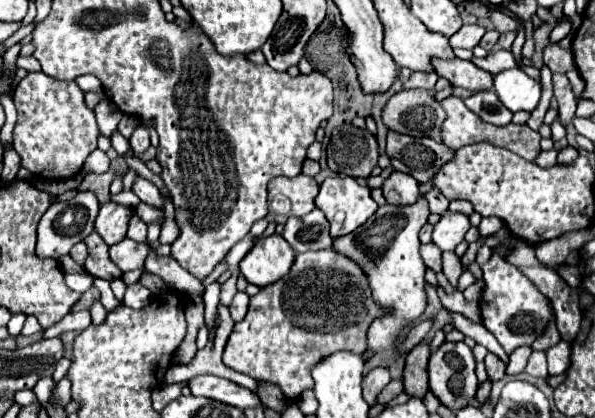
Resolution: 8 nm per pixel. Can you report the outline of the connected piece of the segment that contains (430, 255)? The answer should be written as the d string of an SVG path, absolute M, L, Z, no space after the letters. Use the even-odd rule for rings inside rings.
M433 242L421 246L421 258L427 268L431 268L433 272L441 272L441 250Z

